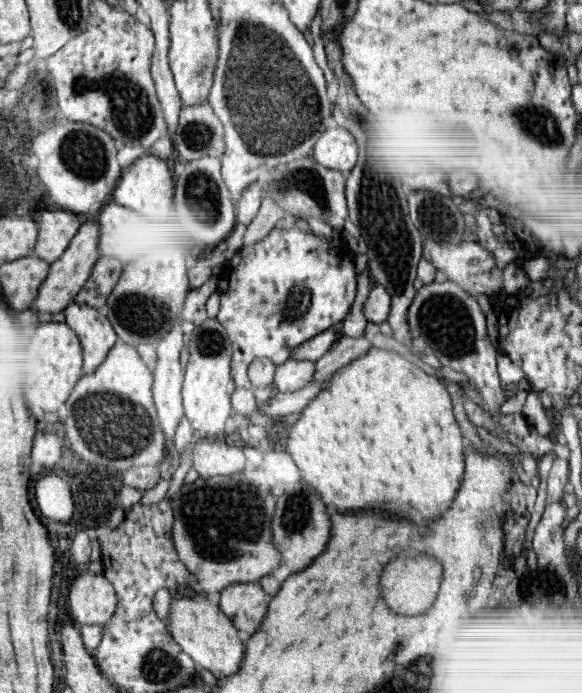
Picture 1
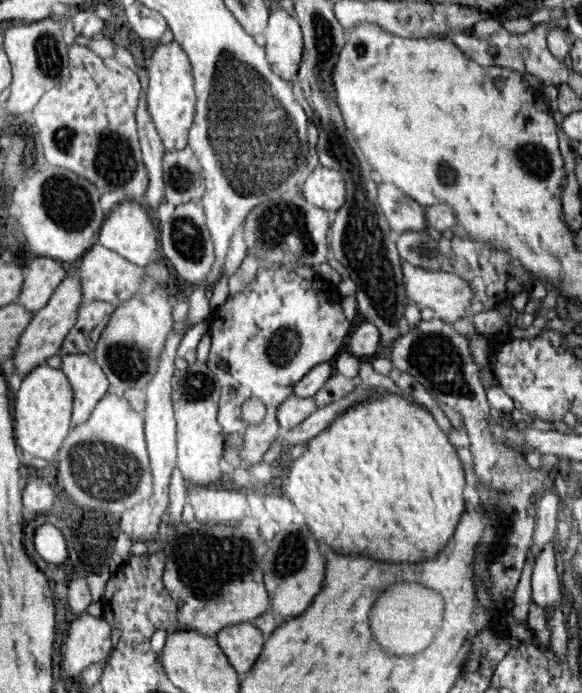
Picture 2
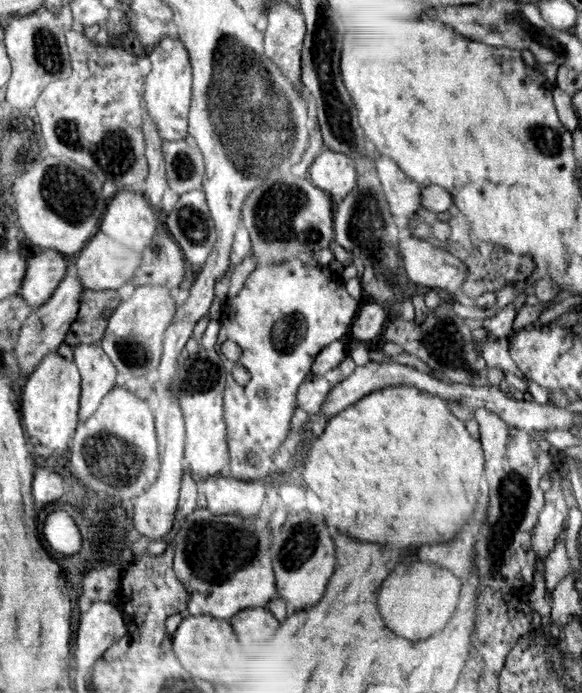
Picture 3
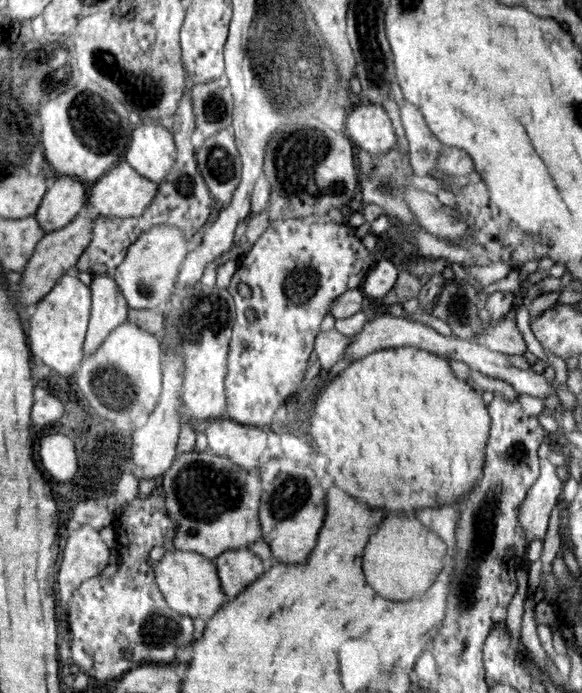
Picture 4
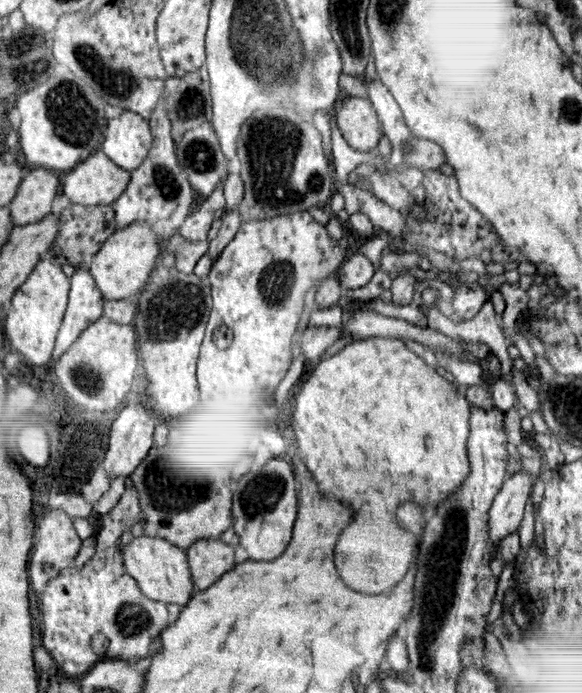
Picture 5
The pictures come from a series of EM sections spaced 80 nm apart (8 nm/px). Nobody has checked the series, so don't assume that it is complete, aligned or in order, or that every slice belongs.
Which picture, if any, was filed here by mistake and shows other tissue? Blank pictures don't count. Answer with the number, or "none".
none

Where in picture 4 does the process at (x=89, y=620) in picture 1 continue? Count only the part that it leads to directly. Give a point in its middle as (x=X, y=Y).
(x=87, y=555)

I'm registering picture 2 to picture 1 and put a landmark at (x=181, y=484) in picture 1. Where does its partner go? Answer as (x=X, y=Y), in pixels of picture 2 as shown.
(x=180, y=527)

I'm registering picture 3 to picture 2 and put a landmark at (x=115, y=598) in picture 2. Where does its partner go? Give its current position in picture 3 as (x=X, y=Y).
(x=133, y=586)

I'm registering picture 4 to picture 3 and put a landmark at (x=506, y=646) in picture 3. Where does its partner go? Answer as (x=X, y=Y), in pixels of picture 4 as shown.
(x=492, y=614)

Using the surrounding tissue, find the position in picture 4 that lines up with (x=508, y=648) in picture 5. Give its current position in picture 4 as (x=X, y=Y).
(x=532, y=653)

